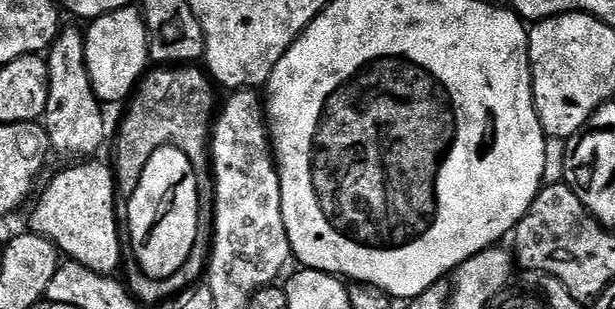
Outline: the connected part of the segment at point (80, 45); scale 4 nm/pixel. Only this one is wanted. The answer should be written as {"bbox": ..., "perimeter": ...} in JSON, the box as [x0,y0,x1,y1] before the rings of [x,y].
{"bbox":[42,28,104,159],"perimeter":[[[61,28],[56,42],[47,50],[48,98],[46,111],[42,118],[44,129],[48,132],[48,143],[68,159],[88,159],[100,149],[104,141],[104,113],[102,102],[96,98],[90,83],[90,71],[86,67],[86,47],[81,30]]]}

